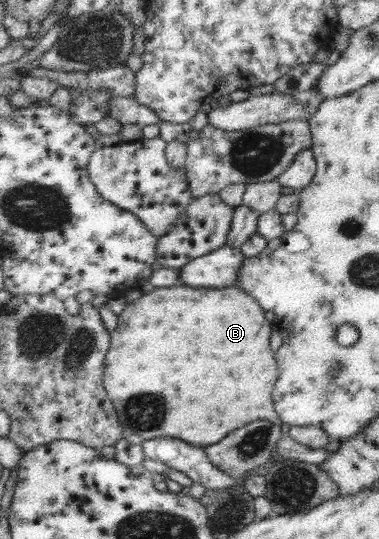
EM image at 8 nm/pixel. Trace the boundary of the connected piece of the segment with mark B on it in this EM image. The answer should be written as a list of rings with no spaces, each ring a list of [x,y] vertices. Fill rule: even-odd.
[[[181,283],[179,286],[152,287],[151,291],[145,292],[137,301],[128,302],[122,313],[117,317],[116,330],[111,334],[112,340],[110,352],[106,355],[106,369],[104,372],[104,385],[115,409],[118,410],[118,418],[127,434],[136,433],[144,441],[161,437],[171,437],[187,441],[200,448],[226,440],[232,432],[251,424],[253,421],[268,420],[273,424],[281,425],[283,422],[275,409],[274,389],[280,376],[279,365],[275,359],[275,353],[269,349],[269,339],[273,335],[274,321],[269,321],[265,315],[265,309],[246,290],[238,285],[226,288],[206,288]]]

